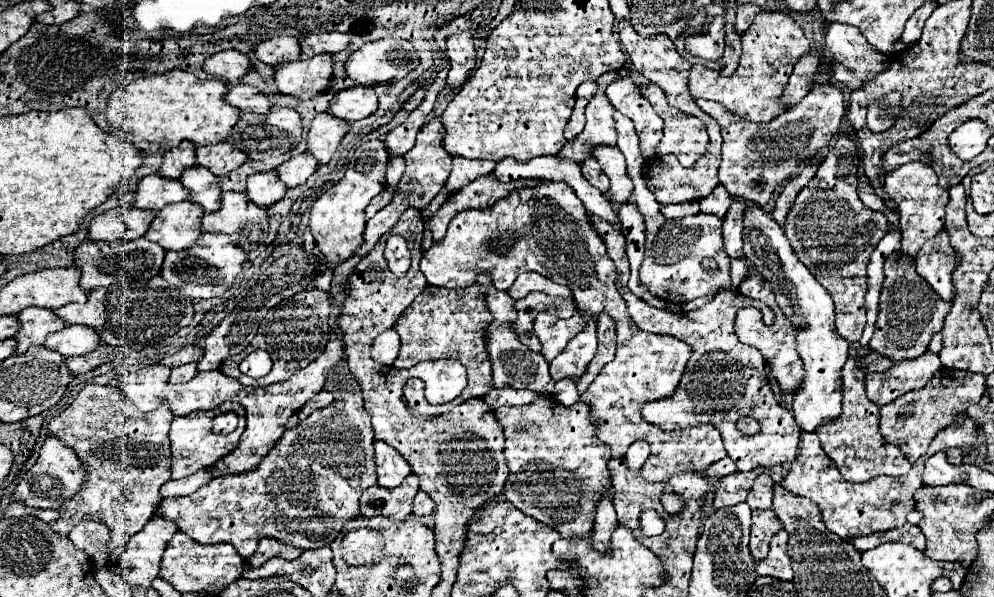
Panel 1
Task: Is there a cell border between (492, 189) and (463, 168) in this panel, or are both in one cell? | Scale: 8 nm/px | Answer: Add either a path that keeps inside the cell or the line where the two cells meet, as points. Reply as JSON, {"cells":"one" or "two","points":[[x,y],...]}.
{"cells":"two","points":[[449,193],[455,193],[456,191],[459,191],[462,187],[468,185],[468,183],[472,183],[474,179],[493,173]]}

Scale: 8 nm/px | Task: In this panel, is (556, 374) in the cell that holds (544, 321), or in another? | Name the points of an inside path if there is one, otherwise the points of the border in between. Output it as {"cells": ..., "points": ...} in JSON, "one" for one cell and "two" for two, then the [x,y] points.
{"cells":"two","points":[[549,362],[552,362],[558,355],[561,355],[568,346],[568,343],[578,333],[584,331],[587,320],[585,320],[581,311]]}

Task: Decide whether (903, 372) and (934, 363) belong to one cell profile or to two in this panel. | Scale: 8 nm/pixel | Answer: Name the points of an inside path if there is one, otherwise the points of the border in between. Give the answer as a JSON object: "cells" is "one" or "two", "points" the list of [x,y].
{"cells":"one","points":[[917,367]]}

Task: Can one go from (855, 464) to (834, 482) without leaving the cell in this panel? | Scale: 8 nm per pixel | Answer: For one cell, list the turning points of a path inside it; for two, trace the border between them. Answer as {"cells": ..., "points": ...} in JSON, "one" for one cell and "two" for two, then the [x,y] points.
{"cells":"two","points":[[817,432],[820,447],[836,464],[844,479],[853,482],[866,482],[882,475],[895,478],[901,477],[910,472],[912,464]]}

